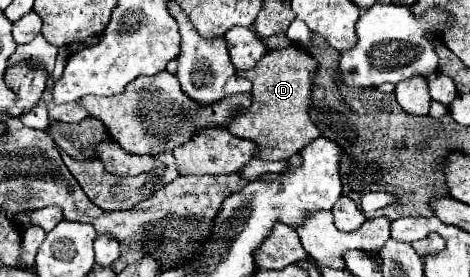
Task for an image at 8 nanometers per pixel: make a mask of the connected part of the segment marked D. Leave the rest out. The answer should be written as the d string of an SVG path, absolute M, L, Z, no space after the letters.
M297 46L269 50L255 68L239 74L253 82L253 104L229 126L229 132L261 144L259 156L263 160L291 158L321 136L321 130L309 118L313 78L317 74L317 60L311 54Z

